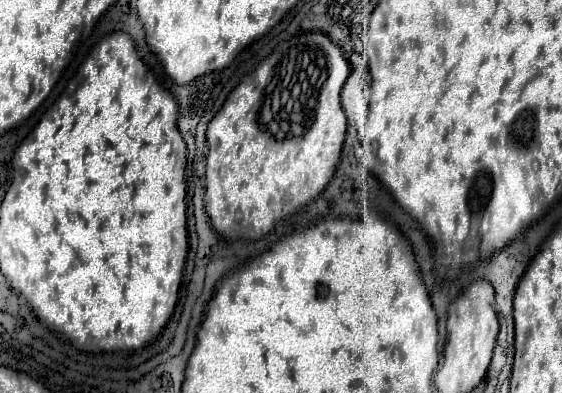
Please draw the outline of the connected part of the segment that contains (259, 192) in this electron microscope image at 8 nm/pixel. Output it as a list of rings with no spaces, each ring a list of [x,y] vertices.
[[[307,33],[301,35],[295,41],[289,41],[287,45],[279,47],[277,51],[273,51],[265,61],[261,61],[261,65],[255,69],[253,79],[245,79],[225,101],[223,109],[211,119],[209,127],[207,127],[207,143],[209,143],[209,153],[207,153],[207,187],[205,187],[205,209],[209,215],[209,223],[211,227],[221,235],[221,237],[231,237],[231,239],[261,239],[263,235],[271,233],[275,229],[275,223],[279,223],[283,217],[295,213],[297,209],[307,207],[333,179],[337,163],[341,159],[341,149],[345,143],[345,133],[347,133],[347,117],[345,111],[341,107],[341,89],[345,79],[349,77],[351,69],[347,59],[343,57],[341,49],[331,43],[331,39],[323,33]]]

